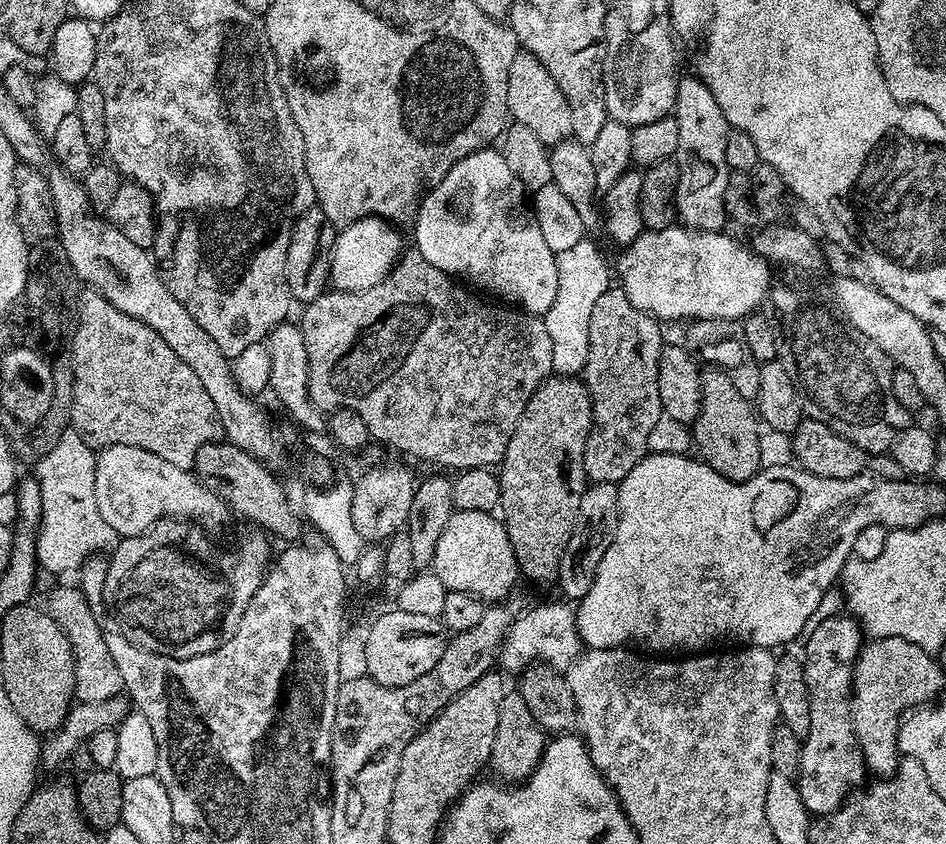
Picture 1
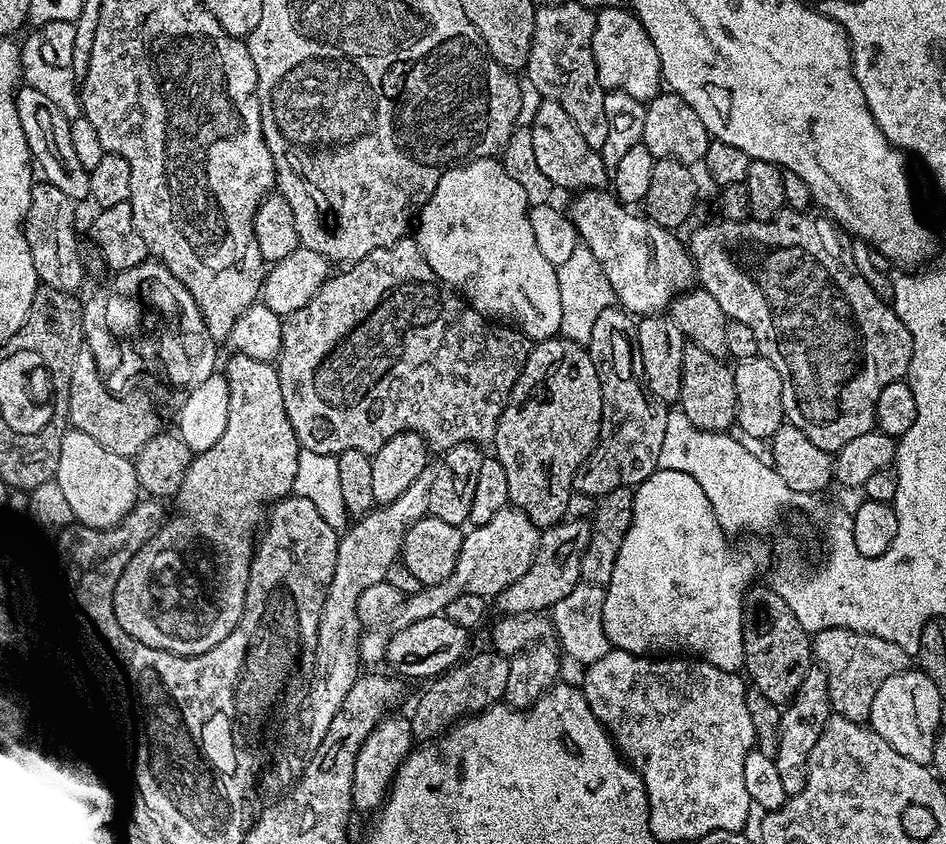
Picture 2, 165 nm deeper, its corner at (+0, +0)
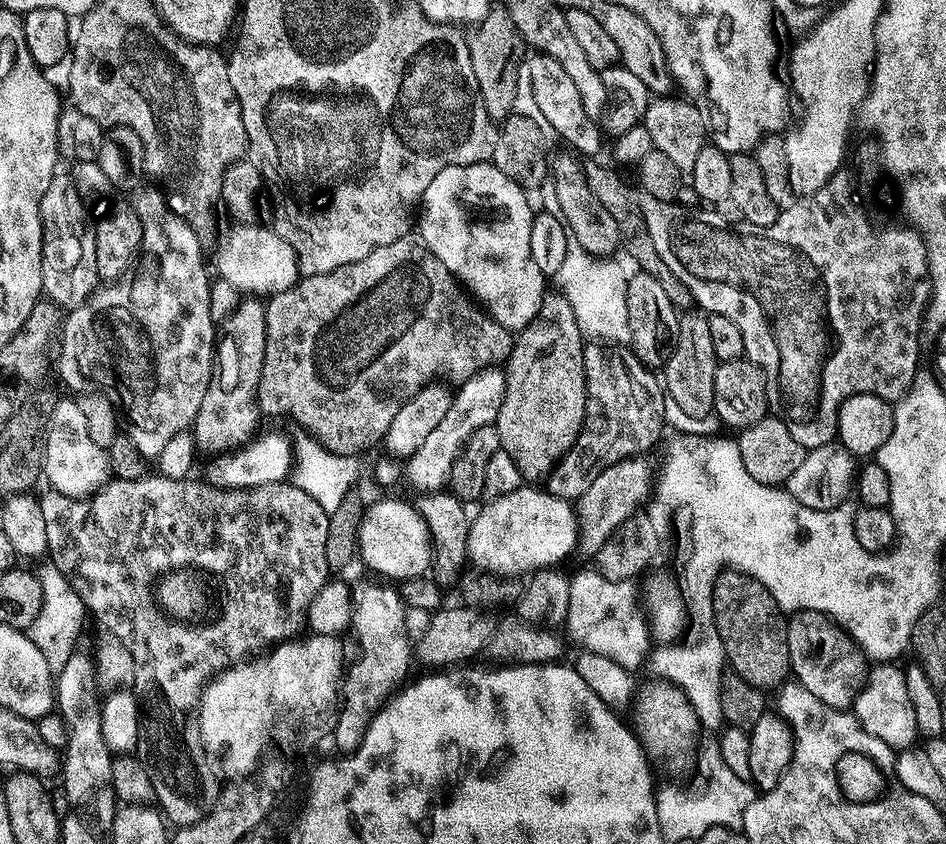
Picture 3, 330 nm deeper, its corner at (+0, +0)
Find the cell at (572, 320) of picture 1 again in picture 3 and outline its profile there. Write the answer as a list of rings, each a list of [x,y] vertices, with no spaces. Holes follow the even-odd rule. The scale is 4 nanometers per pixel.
[[[569,239],[566,262],[562,262],[562,270],[558,273],[558,290],[570,302],[574,318],[578,318],[578,330],[584,335],[585,341],[624,346],[632,338],[626,310],[629,273],[624,272],[623,266],[614,261],[592,256],[582,250],[576,240]]]

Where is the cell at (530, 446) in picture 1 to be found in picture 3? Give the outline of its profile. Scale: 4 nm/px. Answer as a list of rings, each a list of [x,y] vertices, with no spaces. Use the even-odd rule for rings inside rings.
[[[552,290],[545,291],[542,298],[542,306],[538,306],[538,314],[512,341],[512,352],[507,358],[506,371],[504,373],[504,377],[506,378],[506,398],[498,410],[494,426],[498,430],[501,449],[506,454],[510,454],[510,458],[514,458],[514,462],[518,466],[518,470],[524,475],[525,481],[543,481],[548,473],[552,471],[553,466],[556,465],[556,461],[568,453],[570,446],[578,438],[580,427],[584,424],[584,407],[588,401],[588,395],[586,394],[586,374],[584,373],[585,343],[584,335],[578,330],[578,318],[574,318],[574,310],[571,308],[570,302],[566,300],[563,293],[559,290],[553,290],[553,292]]]

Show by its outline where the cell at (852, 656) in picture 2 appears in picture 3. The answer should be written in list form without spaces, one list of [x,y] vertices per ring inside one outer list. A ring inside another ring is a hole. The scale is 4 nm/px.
[[[793,612],[787,617],[786,642],[790,646],[791,675],[814,698],[831,708],[851,709],[858,685],[866,672],[866,657],[851,637],[820,612]]]

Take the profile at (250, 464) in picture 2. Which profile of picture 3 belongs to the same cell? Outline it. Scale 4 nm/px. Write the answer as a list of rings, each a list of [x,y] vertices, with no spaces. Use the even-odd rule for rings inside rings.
[[[244,298],[237,303],[236,309],[223,321],[222,335],[216,345],[216,362],[214,375],[206,394],[202,398],[202,406],[198,406],[196,423],[194,425],[194,439],[197,449],[234,450],[248,443],[257,435],[256,419],[261,419],[261,412],[256,406],[256,390],[262,378],[262,362],[266,358],[266,304],[260,298]]]

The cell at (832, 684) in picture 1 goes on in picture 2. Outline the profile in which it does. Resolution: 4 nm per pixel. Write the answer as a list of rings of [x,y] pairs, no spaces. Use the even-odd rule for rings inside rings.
[[[813,666],[806,674],[806,678],[802,678],[802,686],[780,714],[780,737],[775,762],[778,766],[778,775],[782,778],[782,787],[786,789],[788,797],[797,796],[804,789],[810,750],[814,750],[831,715],[833,711],[826,674],[823,668]]]

